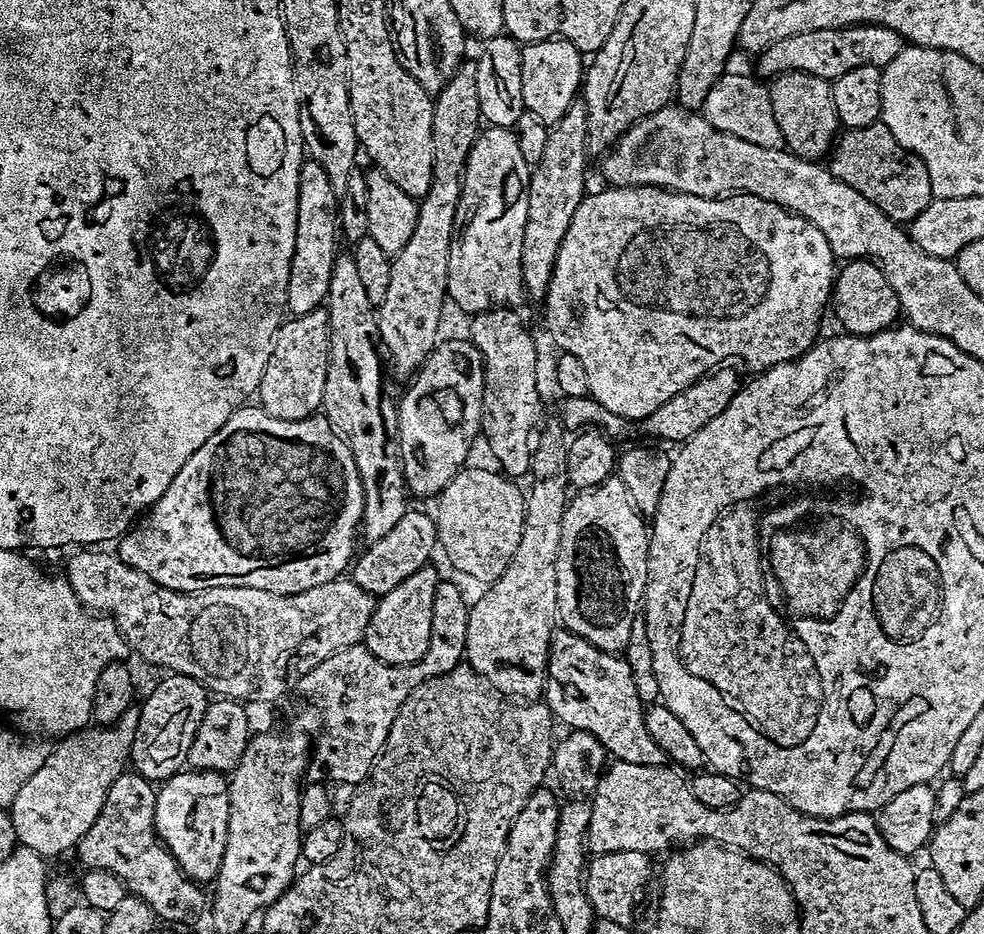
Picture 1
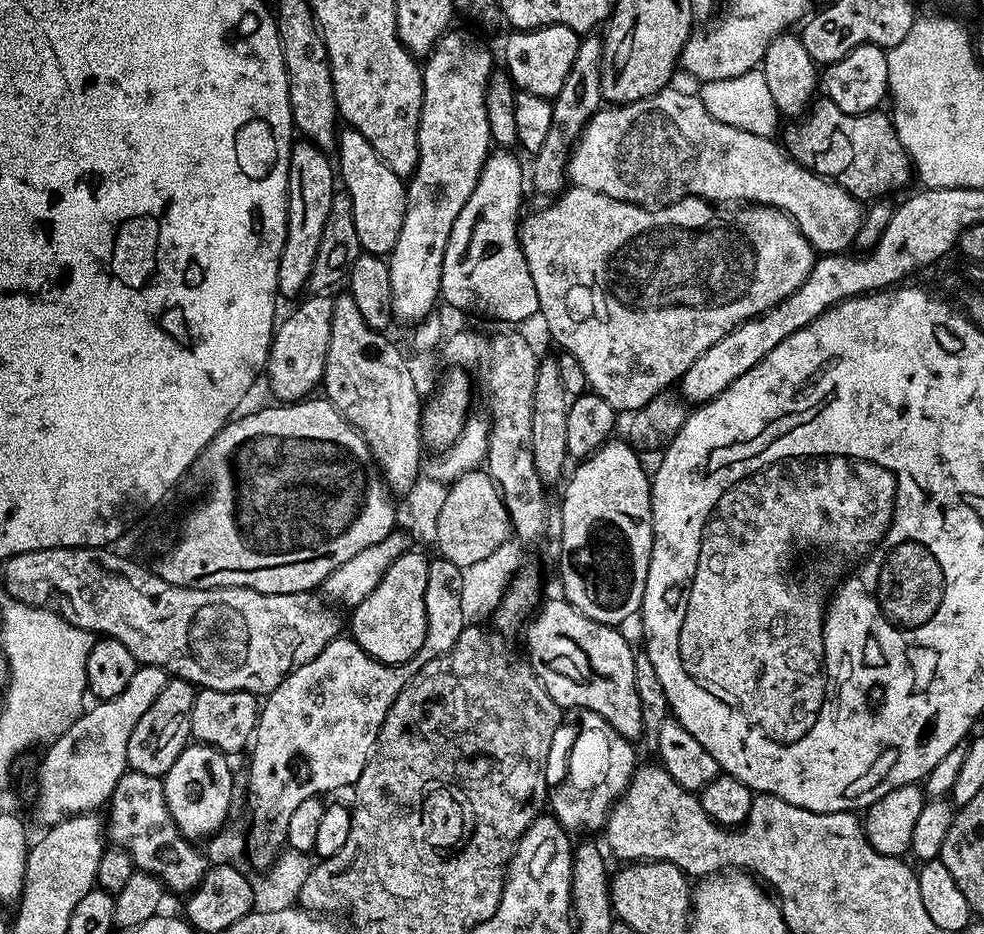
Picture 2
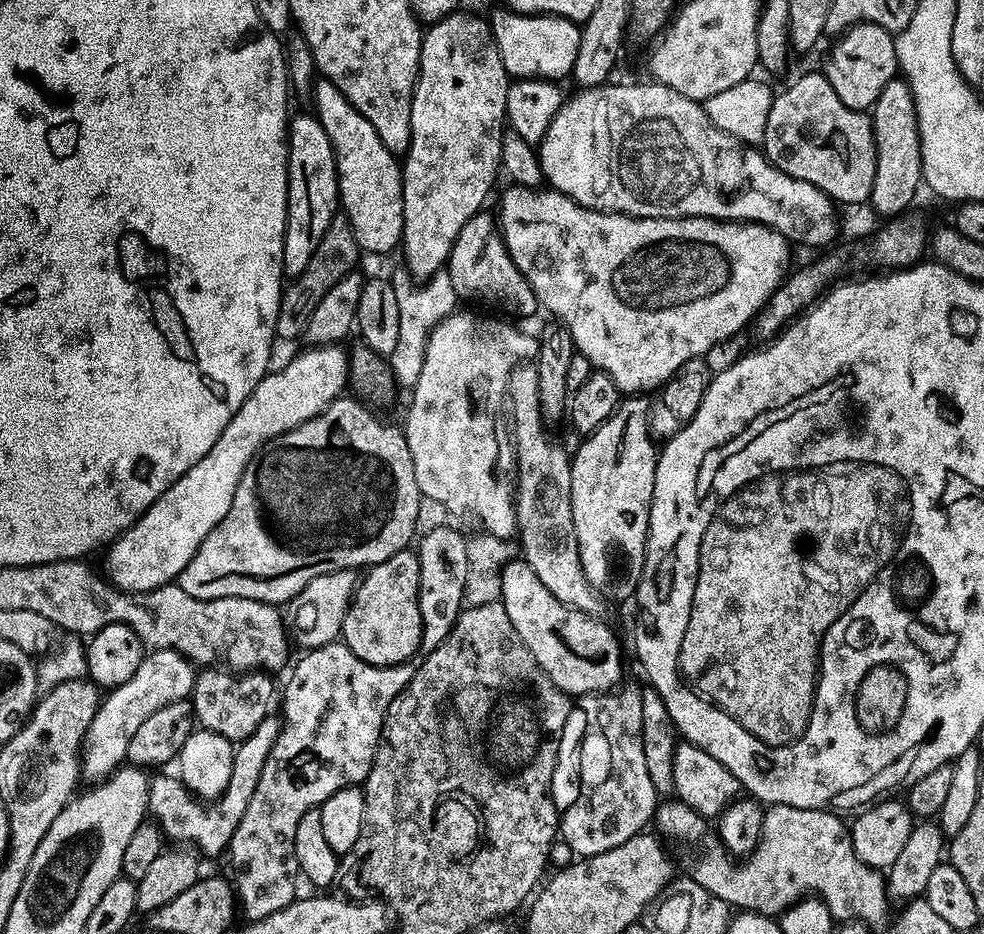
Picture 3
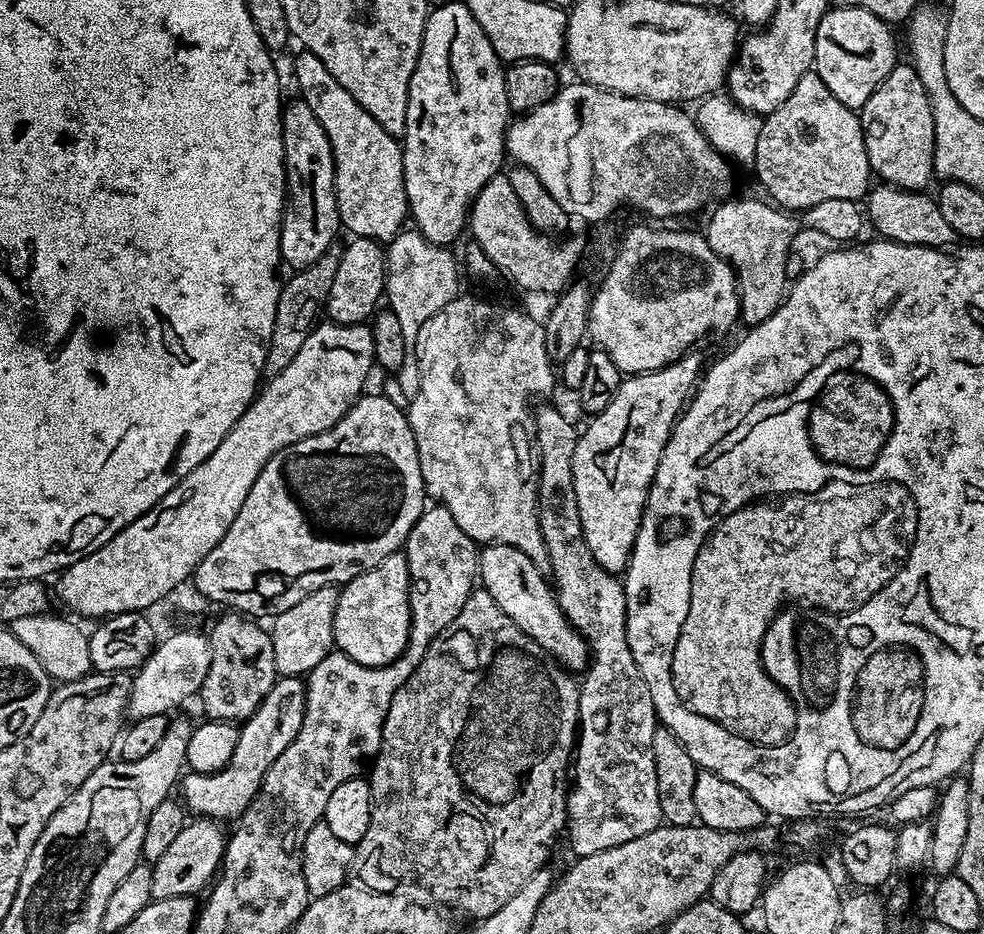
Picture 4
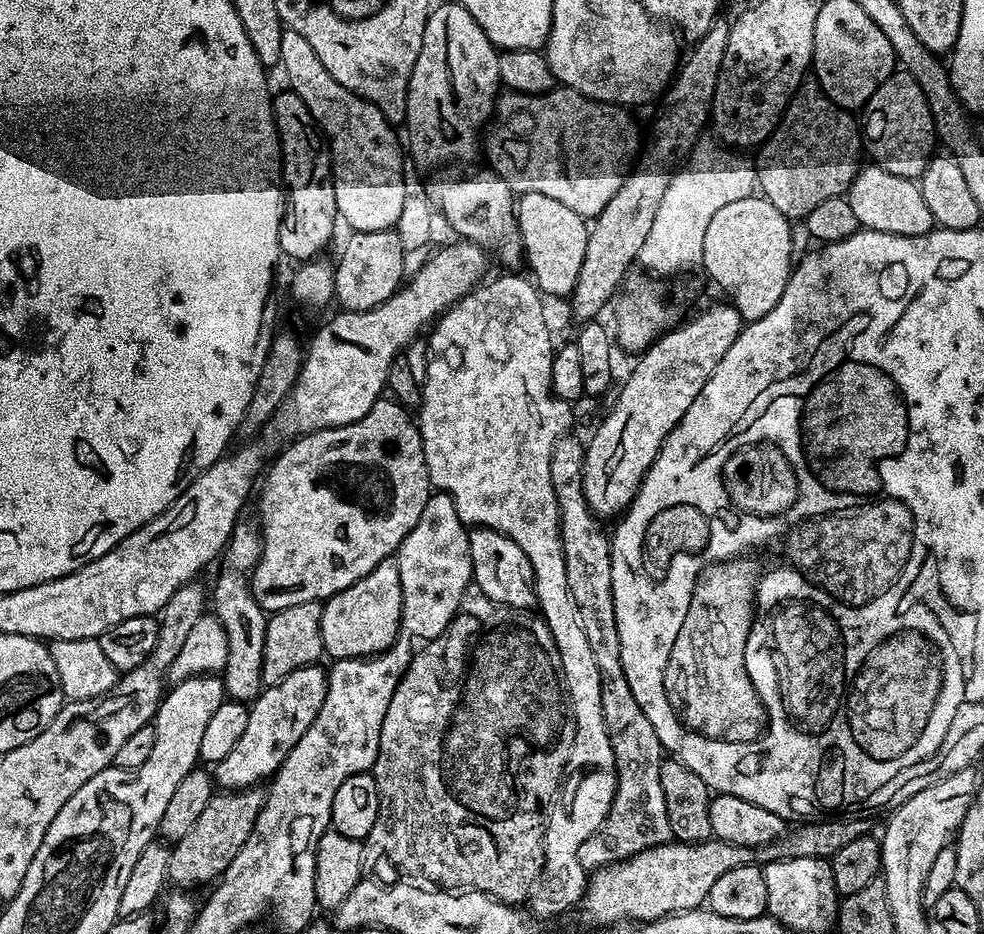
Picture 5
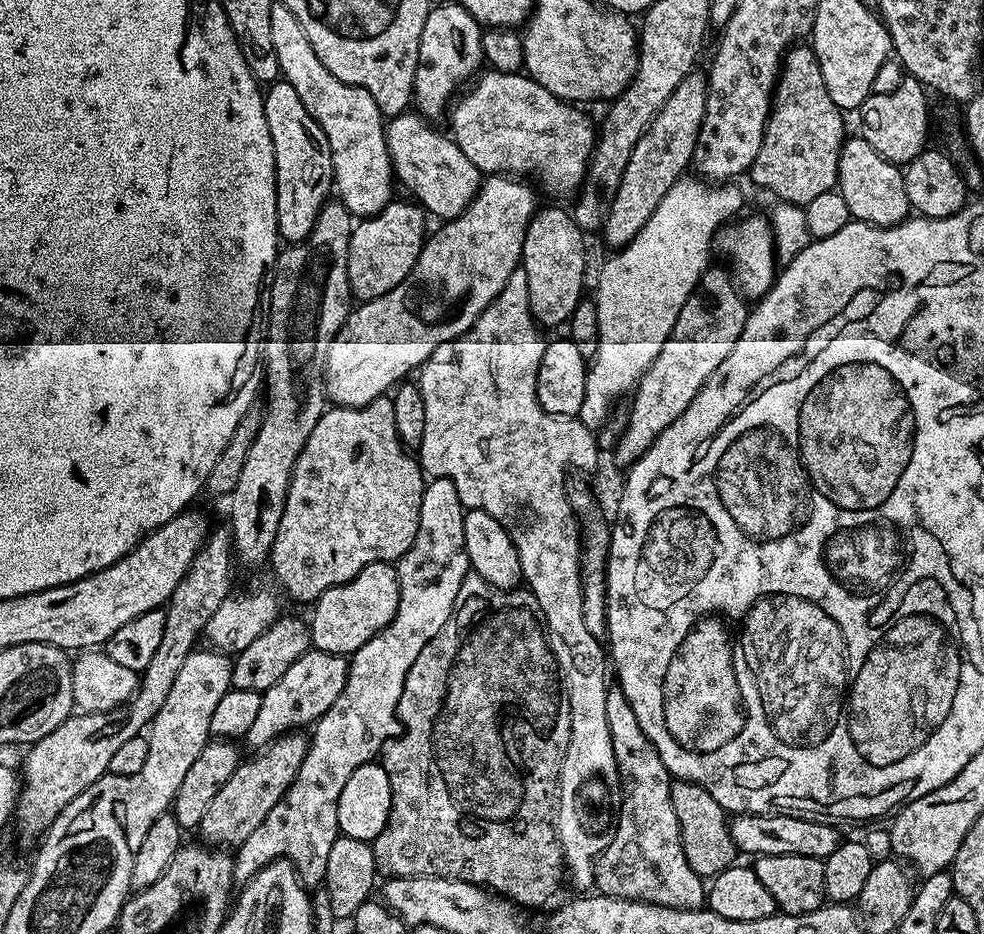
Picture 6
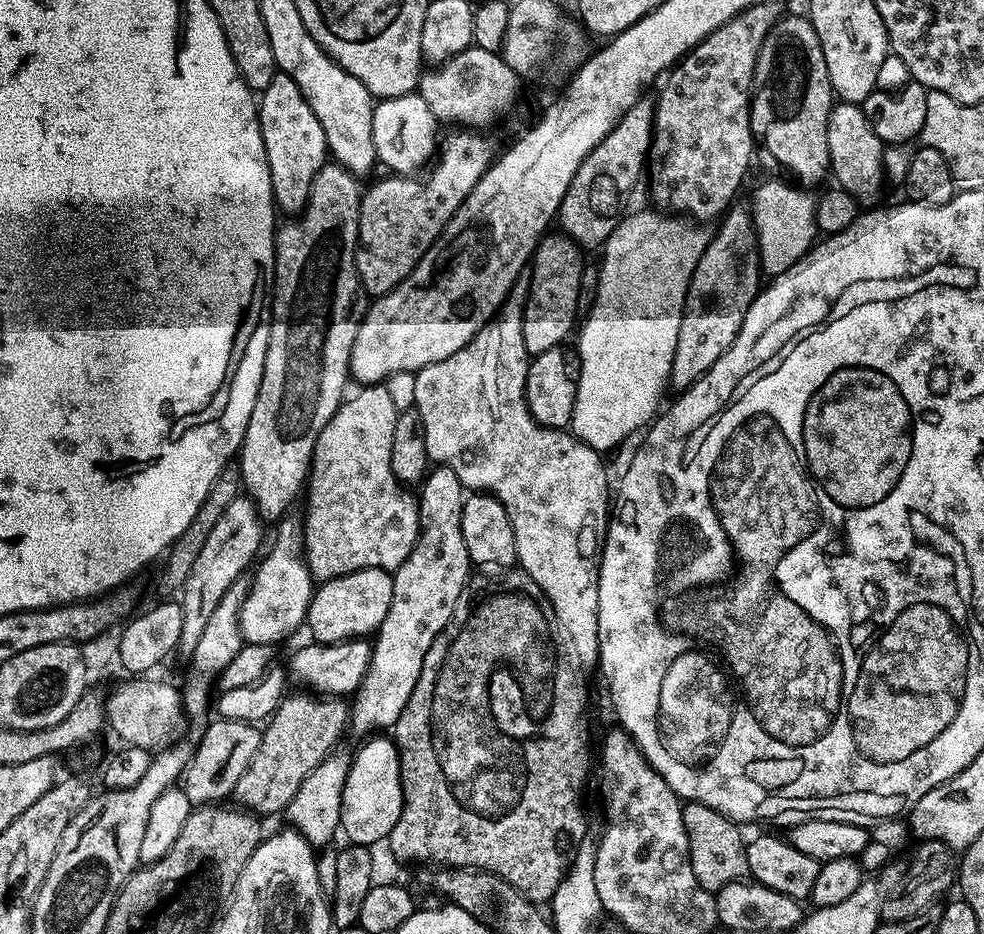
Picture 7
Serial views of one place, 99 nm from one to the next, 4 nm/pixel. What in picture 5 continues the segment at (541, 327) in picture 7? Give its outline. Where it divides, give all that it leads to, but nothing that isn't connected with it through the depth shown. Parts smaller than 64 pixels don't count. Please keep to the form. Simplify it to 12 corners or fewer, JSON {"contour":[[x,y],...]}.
{"contour":[[546,194],[517,197],[524,260],[546,296],[571,295],[585,217]]}

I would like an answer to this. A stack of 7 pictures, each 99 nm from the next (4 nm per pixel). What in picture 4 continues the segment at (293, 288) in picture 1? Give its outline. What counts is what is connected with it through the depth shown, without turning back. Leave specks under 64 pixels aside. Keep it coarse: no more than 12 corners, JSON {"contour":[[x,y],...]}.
{"contour":[[283,105],[280,259],[318,262],[341,231],[330,138]]}

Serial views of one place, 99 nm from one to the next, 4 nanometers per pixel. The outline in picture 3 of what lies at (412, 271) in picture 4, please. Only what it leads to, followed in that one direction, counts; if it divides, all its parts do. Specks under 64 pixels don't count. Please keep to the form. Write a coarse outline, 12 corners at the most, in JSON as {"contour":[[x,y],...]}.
{"contour":[[407,267],[390,274],[400,311],[388,361],[410,390],[429,334],[460,299],[446,270],[417,284]]}

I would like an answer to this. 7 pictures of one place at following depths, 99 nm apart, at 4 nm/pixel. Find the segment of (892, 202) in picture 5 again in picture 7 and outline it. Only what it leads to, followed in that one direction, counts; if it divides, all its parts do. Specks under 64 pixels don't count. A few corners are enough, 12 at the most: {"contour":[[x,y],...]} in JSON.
{"contour":[[833,103],[835,183],[861,203],[886,180],[885,143],[861,105]]}

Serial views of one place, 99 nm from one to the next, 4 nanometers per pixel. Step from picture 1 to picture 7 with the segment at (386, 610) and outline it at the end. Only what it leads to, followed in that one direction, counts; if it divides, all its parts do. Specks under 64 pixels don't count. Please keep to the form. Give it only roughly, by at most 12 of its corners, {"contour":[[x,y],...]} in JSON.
{"contour":[[363,568],[312,593],[318,644],[371,637],[386,618],[392,572]]}

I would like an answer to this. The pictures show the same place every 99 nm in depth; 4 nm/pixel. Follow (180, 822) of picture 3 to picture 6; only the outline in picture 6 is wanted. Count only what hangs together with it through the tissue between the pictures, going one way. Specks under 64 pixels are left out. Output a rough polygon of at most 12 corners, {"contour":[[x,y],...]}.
{"contour":[[312,648],[260,697],[246,743],[315,725],[348,656]]}

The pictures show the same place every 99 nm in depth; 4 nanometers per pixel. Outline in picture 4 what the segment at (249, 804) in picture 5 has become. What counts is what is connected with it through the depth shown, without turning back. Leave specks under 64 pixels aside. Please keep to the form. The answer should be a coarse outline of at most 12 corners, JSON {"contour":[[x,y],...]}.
{"contour":[[217,821],[185,823],[151,865],[153,900],[195,897],[224,863]]}

